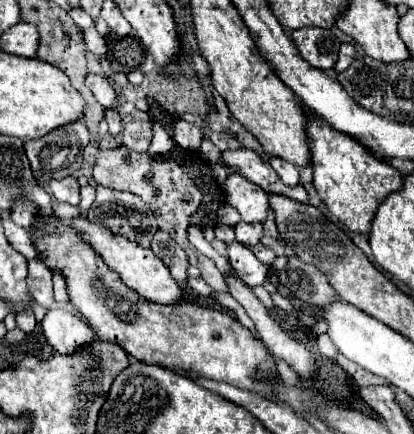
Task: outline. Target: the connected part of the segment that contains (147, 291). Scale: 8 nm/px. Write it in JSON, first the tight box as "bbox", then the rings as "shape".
{"bbox":[70,216,182,306],"shape":[[[84,216],[82,218],[74,218],[70,220],[80,234],[92,244],[92,248],[102,256],[102,260],[120,274],[122,282],[132,288],[134,292],[138,292],[142,298],[146,298],[148,302],[156,302],[156,304],[168,304],[168,306],[176,306],[182,302],[182,288],[176,284],[176,280],[172,278],[170,270],[164,266],[164,262],[152,252],[142,248],[140,244],[134,244],[130,240],[124,240],[122,236],[114,236],[112,232],[108,232],[108,228],[88,222]]]}

